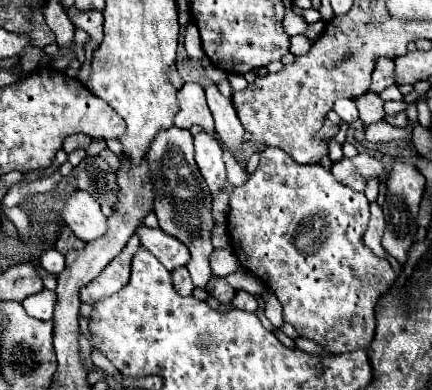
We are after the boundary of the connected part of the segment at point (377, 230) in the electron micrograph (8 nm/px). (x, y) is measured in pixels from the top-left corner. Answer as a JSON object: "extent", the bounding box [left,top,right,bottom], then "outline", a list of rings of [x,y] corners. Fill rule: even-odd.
{"extent":[365,202,387,258],"outline":[[[373,202],[373,204],[371,204],[371,220],[369,220],[369,226],[367,226],[367,232],[365,232],[365,244],[367,244],[367,248],[371,248],[373,254],[379,256],[379,258],[387,258],[387,252],[385,252],[383,246],[381,246],[383,230],[385,230],[383,212],[381,212],[379,204]]]}

